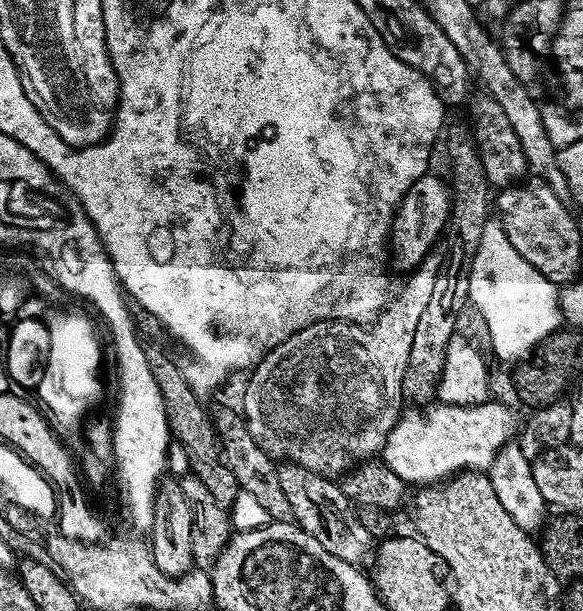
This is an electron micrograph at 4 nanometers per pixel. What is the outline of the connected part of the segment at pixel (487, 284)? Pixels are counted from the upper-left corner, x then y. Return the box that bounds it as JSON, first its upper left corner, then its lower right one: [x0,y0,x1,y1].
[467,219,563,363]

